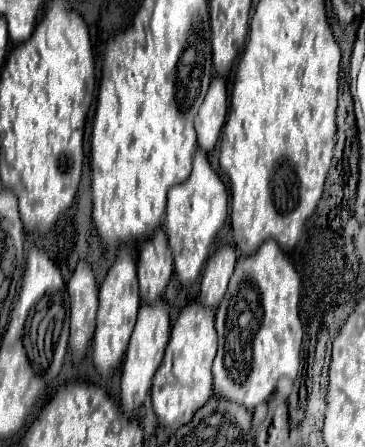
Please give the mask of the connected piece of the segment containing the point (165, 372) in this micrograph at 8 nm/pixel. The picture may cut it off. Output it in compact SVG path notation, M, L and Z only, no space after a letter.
M190 302L182 308L180 316L176 318L170 342L166 346L164 360L154 374L150 398L152 408L158 422L168 428L176 430L184 422L188 422L194 412L208 402L212 396L212 360L216 356L216 330L214 330L214 310L200 306L198 302Z

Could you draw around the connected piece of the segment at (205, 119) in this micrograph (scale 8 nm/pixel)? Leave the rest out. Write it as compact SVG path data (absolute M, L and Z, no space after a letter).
M214 76L206 98L198 110L198 116L194 120L196 126L196 136L198 136L198 146L206 152L210 152L220 136L220 130L226 122L228 114L228 94L226 94L226 82L220 76Z

